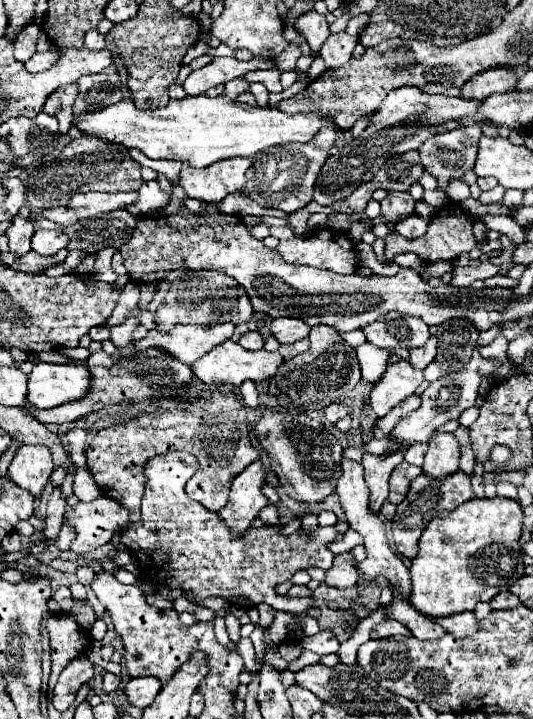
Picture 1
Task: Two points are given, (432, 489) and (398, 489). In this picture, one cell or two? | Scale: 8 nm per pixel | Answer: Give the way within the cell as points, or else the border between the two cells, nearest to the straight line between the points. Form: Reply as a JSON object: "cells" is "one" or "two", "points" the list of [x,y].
{"cells":"two","points":[[390,522],[395,517],[397,506],[407,497],[412,479],[417,478],[422,473]]}

